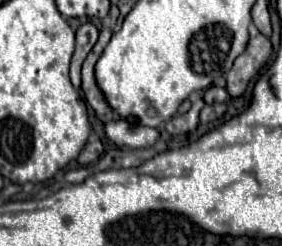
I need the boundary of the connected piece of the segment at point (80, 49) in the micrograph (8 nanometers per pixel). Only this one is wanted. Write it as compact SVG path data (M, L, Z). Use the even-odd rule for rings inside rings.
M84 23L76 31L76 51L74 51L72 65L70 65L70 79L72 79L72 85L74 85L76 91L80 91L80 67L82 67L82 61L92 51L96 41L98 41L98 29L92 23Z

